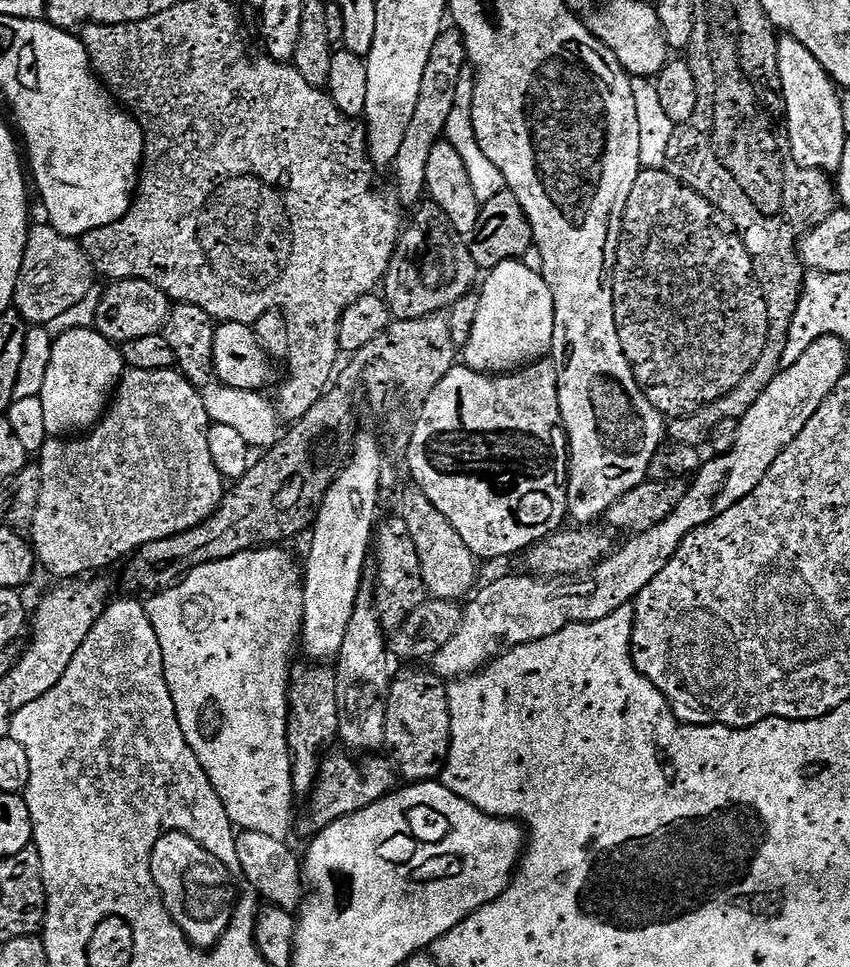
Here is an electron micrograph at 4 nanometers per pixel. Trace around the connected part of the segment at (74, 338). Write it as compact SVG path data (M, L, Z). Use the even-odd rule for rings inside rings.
M95 327L70 329L53 339L50 367L39 396L52 438L72 438L96 427L109 411L110 401L126 371L121 349Z

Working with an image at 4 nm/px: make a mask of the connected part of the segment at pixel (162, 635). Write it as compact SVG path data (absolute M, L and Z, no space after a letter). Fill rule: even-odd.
M265 546L257 548L250 552L243 552L234 558L226 558L218 562L210 562L203 564L194 569L189 576L185 576L180 584L176 584L170 590L155 593L151 597L152 601L147 601L148 617L154 626L154 634L158 634L158 646L162 646L162 662L164 663L164 677L170 686L170 698L174 698L174 710L178 714L178 722L182 726L182 734L186 738L186 742L190 746L190 750L194 750L194 754L198 758L198 762L202 762L202 770L206 770L206 778L210 778L210 786L214 786L214 790L218 794L218 798L222 798L222 806L226 806L226 814L230 818L230 822L237 829L245 832L257 832L258 834L267 834L269 838L278 838L287 841L288 831L293 831L294 816L292 820L292 800L294 801L294 793L292 790L292 767L290 766L290 750L288 749L288 686L290 683L290 673L294 667L294 659L292 660L292 651L297 651L298 641L301 639L300 628L304 624L304 577L302 575L301 565L296 564L296 560L285 549L280 546Z

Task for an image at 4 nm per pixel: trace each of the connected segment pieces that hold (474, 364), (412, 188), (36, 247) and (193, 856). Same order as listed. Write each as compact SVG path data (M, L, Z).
M516 259L502 262L483 280L478 318L474 318L474 330L462 348L463 363L475 372L507 374L545 359L554 338L554 296L543 275L530 270L523 259Z
M444 30L440 33L440 37L434 42L433 50L430 51L430 62L426 62L426 70L422 73L418 107L414 109L414 119L406 129L406 138L402 138L402 147L398 149L398 158L394 165L396 196L400 199L401 209L415 209L425 199L426 162L429 161L431 148L445 135L447 118L453 109L454 94L457 93L458 78L467 64L468 51L464 48L464 39L459 32Z
M48 222L33 223L26 238L22 274L18 274L18 286L12 299L15 311L29 326L45 326L82 302L82 298L90 293L97 276L79 239L63 236Z
M166 832L154 846L152 873L166 910L174 922L178 922L186 938L195 948L211 950L226 934L232 921L234 899L226 866L222 866L214 854L198 846L194 838L181 832Z

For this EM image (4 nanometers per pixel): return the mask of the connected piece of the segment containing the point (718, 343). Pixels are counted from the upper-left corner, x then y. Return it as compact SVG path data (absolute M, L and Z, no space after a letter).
M645 168L638 174L638 182L634 182L634 190L630 190L630 202L626 202L626 210L620 221L620 239L614 248L614 259L610 265L612 281L612 301L614 302L614 322L618 326L618 342L622 342L622 350L626 354L626 362L630 362L634 378L646 394L646 398L665 418L692 416L709 404L716 403L718 398L730 394L750 370L754 370L754 362L762 358L762 350L766 350L766 334L768 319L766 318L766 298L756 281L754 266L750 254L744 245L744 237L736 231L736 227L709 200L702 198L692 188L687 188L678 178L674 178L664 168Z

